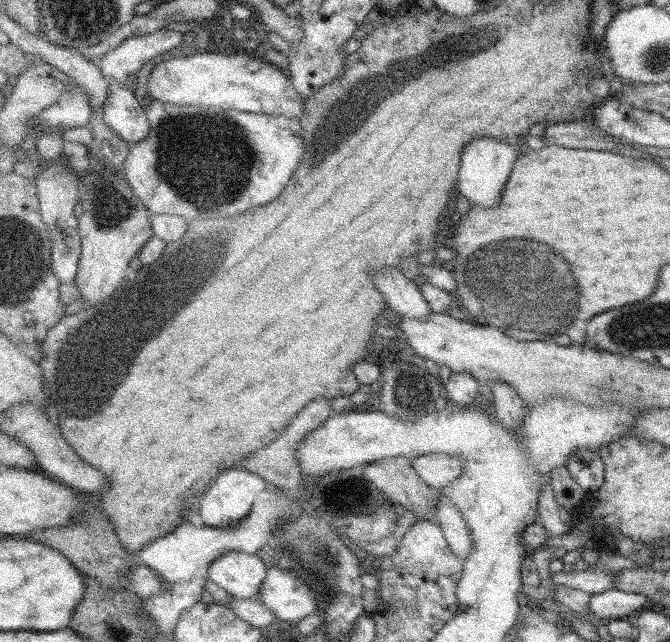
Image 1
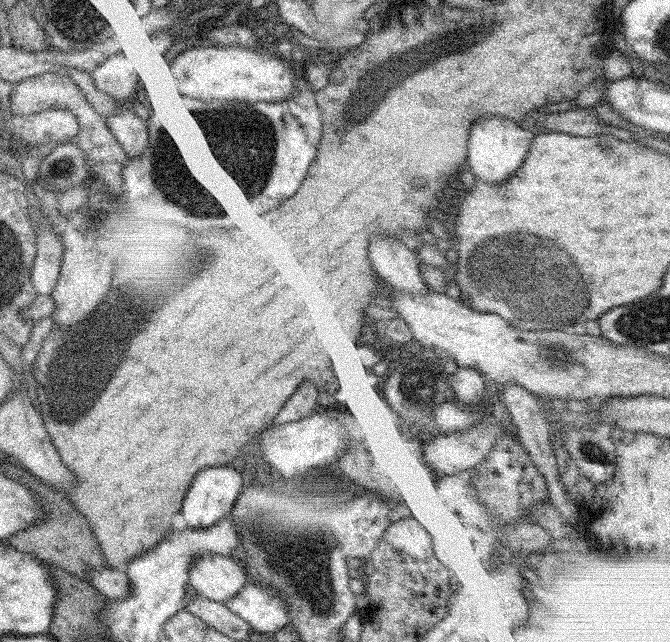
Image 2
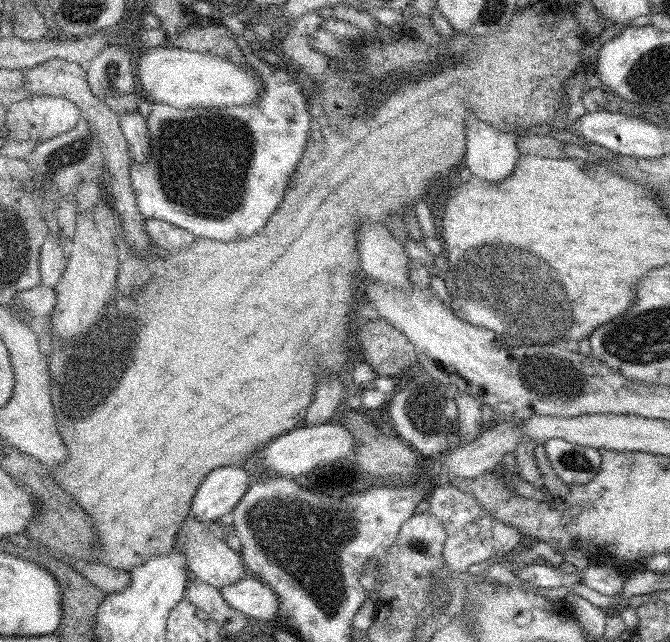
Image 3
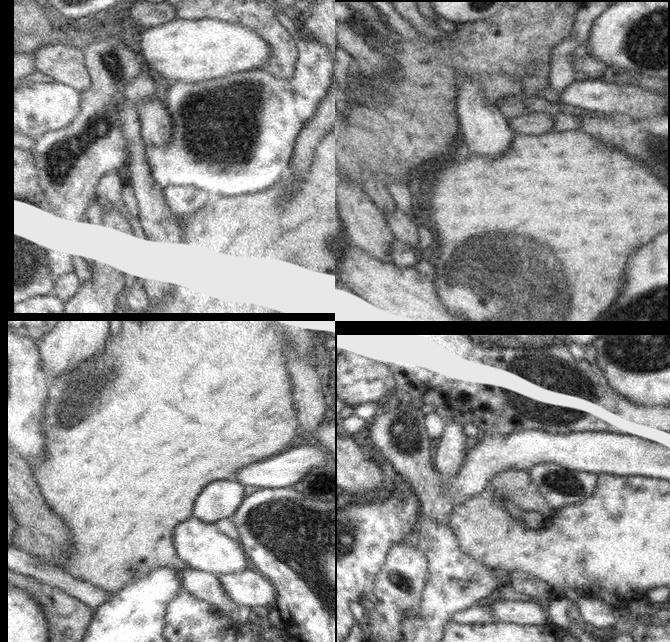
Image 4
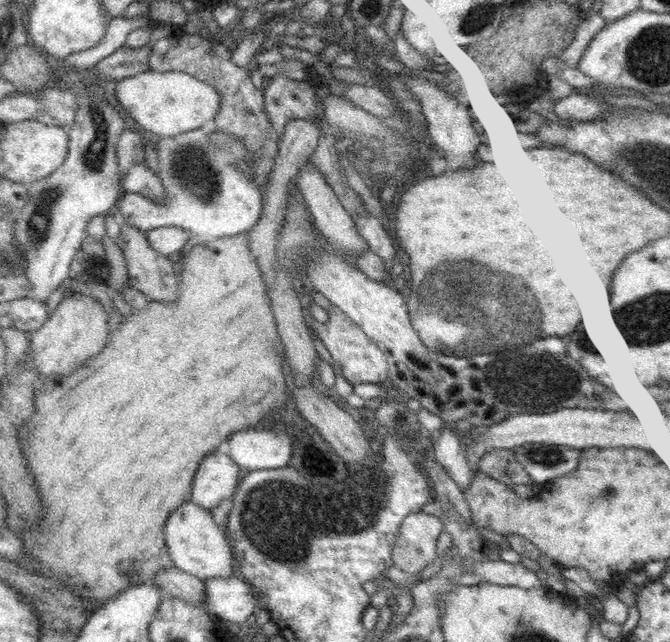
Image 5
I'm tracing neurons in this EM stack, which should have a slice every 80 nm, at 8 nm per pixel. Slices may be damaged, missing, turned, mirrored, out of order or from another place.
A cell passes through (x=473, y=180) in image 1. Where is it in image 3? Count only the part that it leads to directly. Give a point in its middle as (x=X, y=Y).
(x=492, y=155)

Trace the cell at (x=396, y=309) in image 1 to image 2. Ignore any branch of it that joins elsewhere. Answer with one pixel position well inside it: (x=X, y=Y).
(x=397, y=264)

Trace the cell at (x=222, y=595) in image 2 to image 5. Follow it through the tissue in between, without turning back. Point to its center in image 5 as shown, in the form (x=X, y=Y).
(x=194, y=541)

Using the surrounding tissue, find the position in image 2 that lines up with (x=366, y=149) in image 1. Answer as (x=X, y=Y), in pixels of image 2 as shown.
(x=376, y=139)

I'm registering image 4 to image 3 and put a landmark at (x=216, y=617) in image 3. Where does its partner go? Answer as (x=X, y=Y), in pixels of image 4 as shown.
(x=224, y=608)

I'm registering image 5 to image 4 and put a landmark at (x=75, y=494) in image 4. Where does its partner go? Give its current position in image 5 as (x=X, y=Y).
(x=76, y=478)

